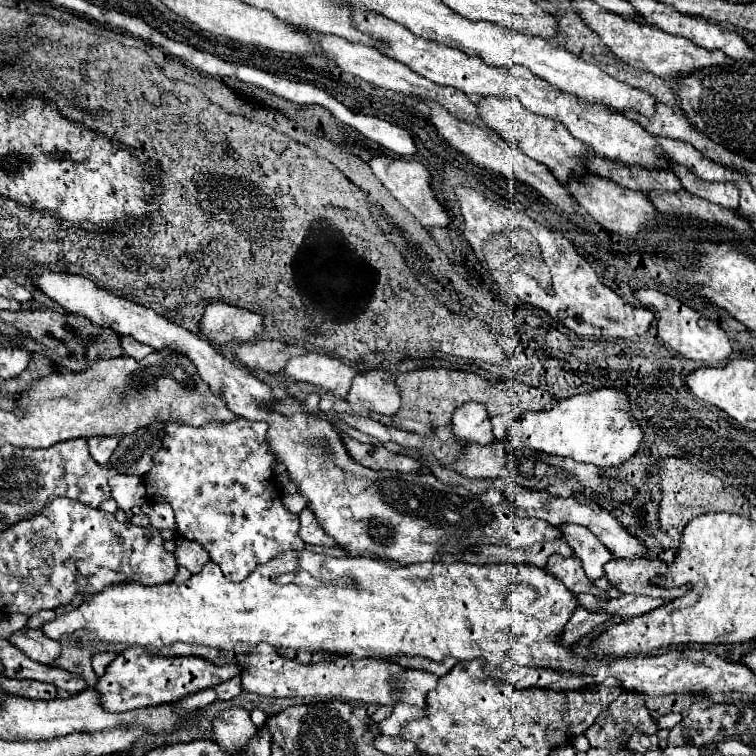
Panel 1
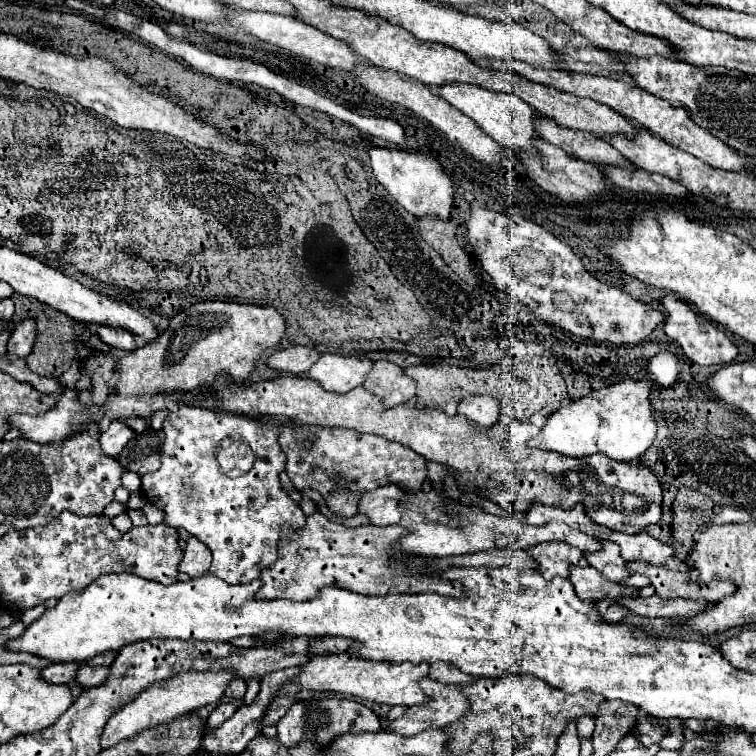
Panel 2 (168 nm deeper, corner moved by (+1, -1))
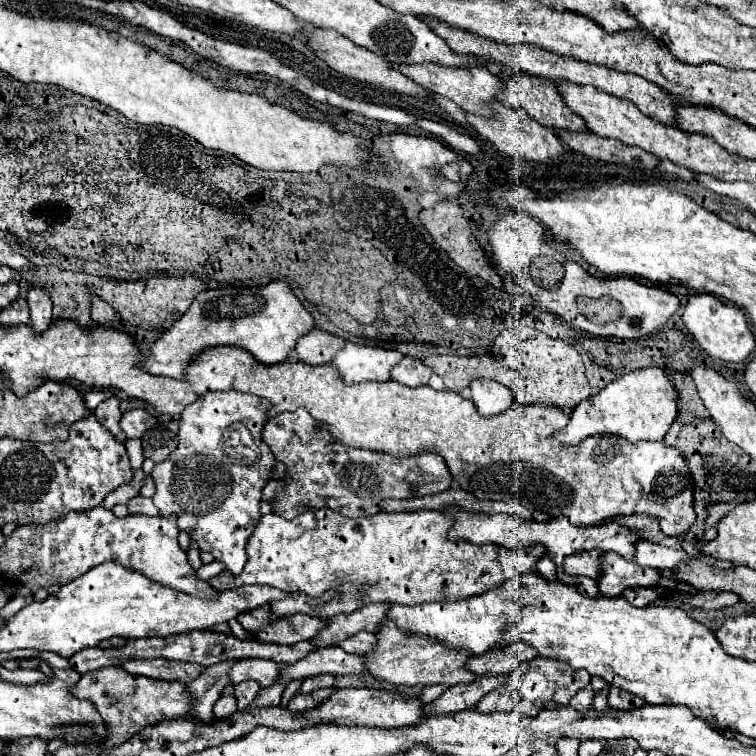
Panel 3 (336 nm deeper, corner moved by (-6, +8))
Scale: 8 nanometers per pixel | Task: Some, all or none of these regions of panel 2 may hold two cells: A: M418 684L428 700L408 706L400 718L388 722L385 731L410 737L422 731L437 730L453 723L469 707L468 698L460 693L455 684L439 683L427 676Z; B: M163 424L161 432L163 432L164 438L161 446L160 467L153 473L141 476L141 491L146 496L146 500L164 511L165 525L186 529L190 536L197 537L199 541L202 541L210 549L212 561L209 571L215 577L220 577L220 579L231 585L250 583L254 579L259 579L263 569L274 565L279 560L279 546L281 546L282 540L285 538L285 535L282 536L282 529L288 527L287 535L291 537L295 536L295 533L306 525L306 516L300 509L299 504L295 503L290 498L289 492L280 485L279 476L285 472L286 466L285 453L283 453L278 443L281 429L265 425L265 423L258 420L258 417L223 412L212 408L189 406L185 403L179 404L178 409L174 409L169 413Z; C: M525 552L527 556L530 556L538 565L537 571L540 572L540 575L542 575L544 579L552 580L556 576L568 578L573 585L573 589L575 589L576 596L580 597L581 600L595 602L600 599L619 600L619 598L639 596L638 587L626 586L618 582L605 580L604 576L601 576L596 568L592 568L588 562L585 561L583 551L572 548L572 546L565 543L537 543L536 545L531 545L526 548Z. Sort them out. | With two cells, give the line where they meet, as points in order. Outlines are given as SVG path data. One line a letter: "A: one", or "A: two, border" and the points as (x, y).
A: one
B: one
C: two, border (588, 566), (572, 564), (568, 568), (567, 577)

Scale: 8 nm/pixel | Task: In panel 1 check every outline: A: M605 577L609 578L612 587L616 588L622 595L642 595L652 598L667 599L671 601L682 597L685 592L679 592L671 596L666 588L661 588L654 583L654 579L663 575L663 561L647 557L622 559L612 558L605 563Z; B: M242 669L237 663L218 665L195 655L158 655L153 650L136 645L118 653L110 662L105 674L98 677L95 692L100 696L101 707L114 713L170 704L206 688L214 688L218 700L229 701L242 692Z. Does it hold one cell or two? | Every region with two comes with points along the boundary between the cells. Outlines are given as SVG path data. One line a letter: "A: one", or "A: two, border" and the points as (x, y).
A: one
B: two, border (240, 675), (235, 675), (213, 687)

